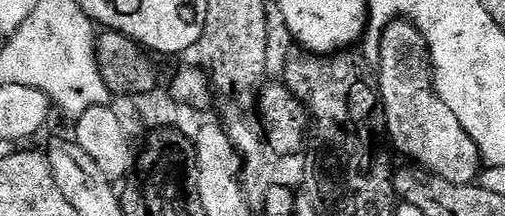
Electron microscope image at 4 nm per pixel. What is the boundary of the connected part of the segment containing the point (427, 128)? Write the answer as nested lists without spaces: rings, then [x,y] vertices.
[[[395,19],[385,28],[381,30],[380,40],[378,45],[378,69],[376,65],[376,80],[378,82],[378,92],[380,94],[380,109],[384,114],[384,121],[386,117],[386,129],[390,132],[390,137],[394,140],[394,145],[402,153],[407,153],[411,157],[415,166],[424,168],[430,173],[435,173],[437,177],[448,179],[457,185],[469,185],[479,176],[480,173],[480,158],[478,156],[478,145],[468,135],[468,131],[464,131],[464,127],[460,123],[460,119],[456,119],[456,115],[452,115],[450,108],[443,103],[438,94],[434,91],[434,71],[431,68],[430,51],[426,45],[425,37],[421,31],[409,19]]]

